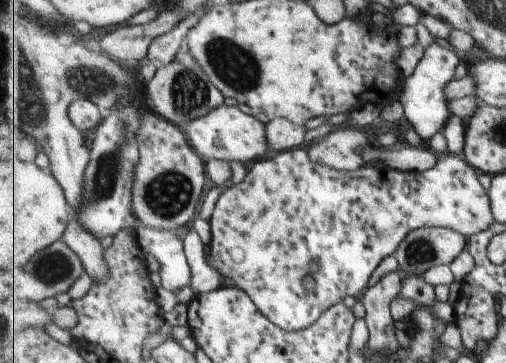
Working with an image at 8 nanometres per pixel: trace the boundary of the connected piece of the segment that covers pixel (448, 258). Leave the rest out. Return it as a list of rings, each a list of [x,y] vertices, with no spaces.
[[[425,226],[409,233],[395,254],[406,276],[425,274],[433,266],[453,264],[468,246],[468,238],[457,230]]]

